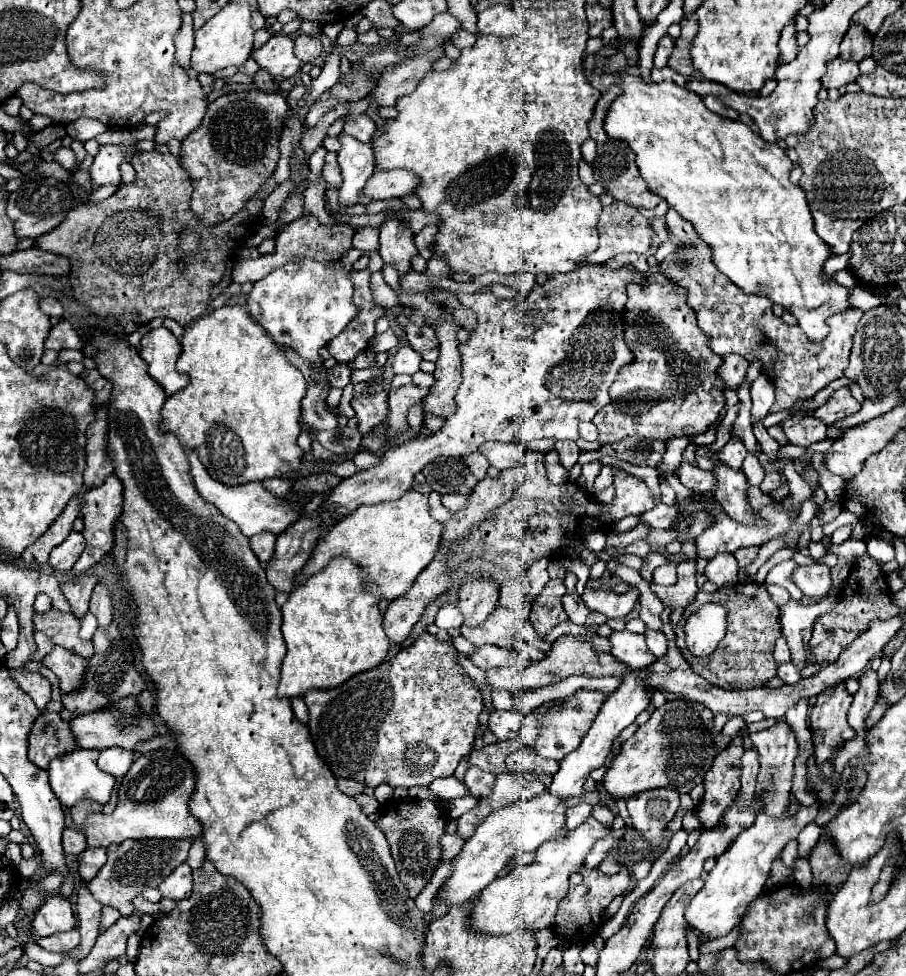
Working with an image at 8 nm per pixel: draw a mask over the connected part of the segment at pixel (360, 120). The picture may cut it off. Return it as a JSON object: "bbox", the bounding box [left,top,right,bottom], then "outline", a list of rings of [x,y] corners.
{"bbox":[343,115,377,143],"outline":[[[347,115],[345,117],[345,127],[343,131],[355,139],[359,139],[361,143],[369,143],[371,141],[371,135],[375,133],[377,125],[367,117],[367,115],[359,115],[359,117],[353,117],[353,115]]]}

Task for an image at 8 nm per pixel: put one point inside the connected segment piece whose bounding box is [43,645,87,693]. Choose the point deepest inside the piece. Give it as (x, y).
(69, 668)

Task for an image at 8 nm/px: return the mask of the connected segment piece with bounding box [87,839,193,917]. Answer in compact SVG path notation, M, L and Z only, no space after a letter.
M143 839L143 841L125 841L123 845L111 845L107 849L107 863L97 873L93 881L89 881L89 891L101 905L115 907L123 917L133 913L133 899L143 893L147 887L157 887L163 877L171 875L175 867L187 861L187 853L191 847L191 839L175 841L175 839Z

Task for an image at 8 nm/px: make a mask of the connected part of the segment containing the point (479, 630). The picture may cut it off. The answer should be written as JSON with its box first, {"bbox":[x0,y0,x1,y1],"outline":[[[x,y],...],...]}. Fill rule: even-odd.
{"bbox":[461,607,517,649],"outline":[[[497,607],[483,625],[469,629],[465,633],[461,629],[461,635],[465,635],[475,647],[497,645],[503,649],[513,649],[515,633],[517,633],[517,617],[513,611],[503,607]]]}

